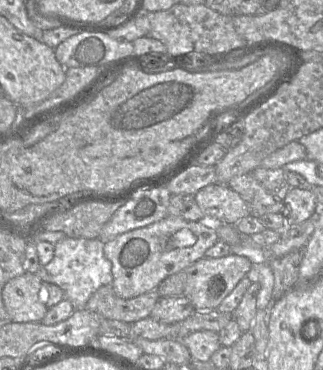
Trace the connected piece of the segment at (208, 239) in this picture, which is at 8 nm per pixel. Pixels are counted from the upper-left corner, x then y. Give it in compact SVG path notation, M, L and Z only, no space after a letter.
M168 215L156 223L104 241L104 254L112 264L113 290L123 299L156 290L165 278L185 270L192 263L205 257L205 252L218 240L213 224L205 217L200 221L187 221L181 216Z

